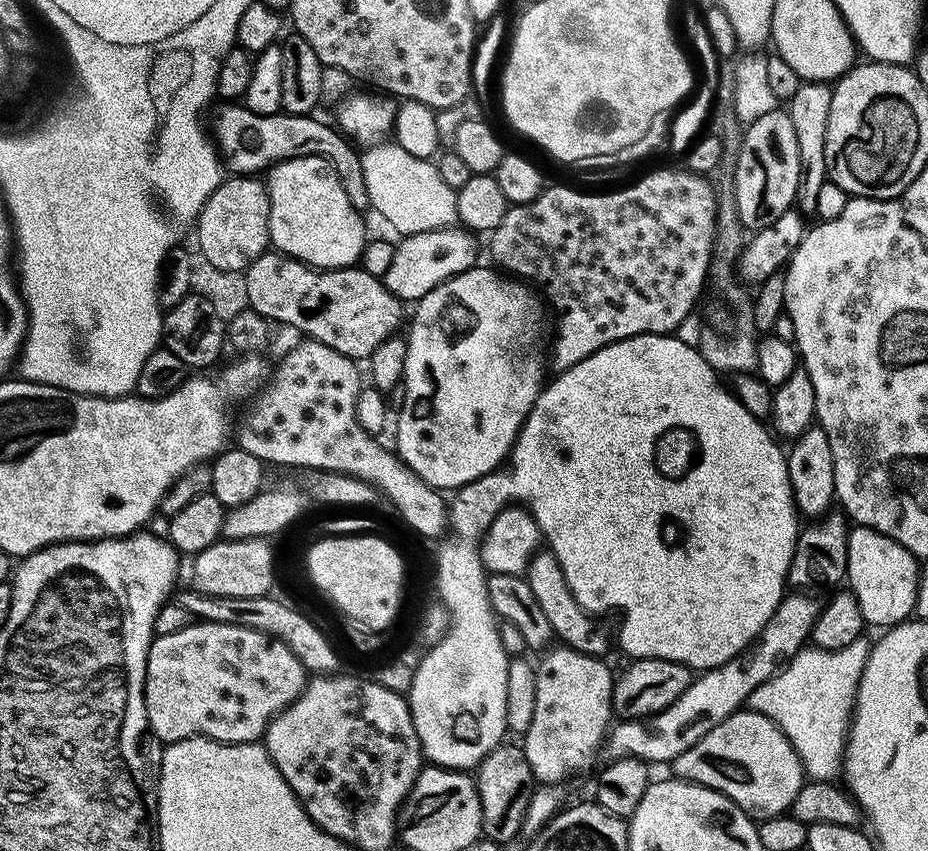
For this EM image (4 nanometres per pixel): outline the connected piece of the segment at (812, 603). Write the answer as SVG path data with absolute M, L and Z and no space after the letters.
M810 594L785 595L780 604L774 610L770 622L762 626L760 635L743 655L730 658L730 662L720 664L717 668L701 671L693 679L692 684L666 710L642 720L621 719L611 725L606 737L606 752L613 760L623 756L633 756L645 762L652 760L665 760L671 762L678 758L694 742L698 742L714 726L726 722L734 713L745 707L750 694L762 686L780 671L812 635L812 627L818 618L822 607L821 601L816 601Z

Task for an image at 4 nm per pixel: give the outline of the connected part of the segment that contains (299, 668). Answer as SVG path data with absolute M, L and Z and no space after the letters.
M193 622L174 634L156 636L150 646L144 683L148 728L165 745L195 736L223 744L255 744L263 737L272 717L300 697L305 683L306 669L281 640L233 624Z

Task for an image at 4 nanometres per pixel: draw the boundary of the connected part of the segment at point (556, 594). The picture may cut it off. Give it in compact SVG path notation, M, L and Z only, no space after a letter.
M541 550L528 563L526 579L530 590L534 590L534 598L538 598L538 606L542 606L546 618L552 627L552 635L561 645L578 650L587 656L603 657L608 648L608 636L595 624L593 617L574 598L566 578L562 574L562 566L551 550Z

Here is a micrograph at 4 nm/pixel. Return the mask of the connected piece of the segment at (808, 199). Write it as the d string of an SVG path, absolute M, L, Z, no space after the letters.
M809 80L798 86L798 94L787 101L786 111L790 123L794 126L794 134L798 138L798 162L800 163L800 177L796 191L795 207L805 217L816 216L818 194L822 186L830 178L828 163L826 162L826 122L830 122L830 98L833 85L828 82Z

